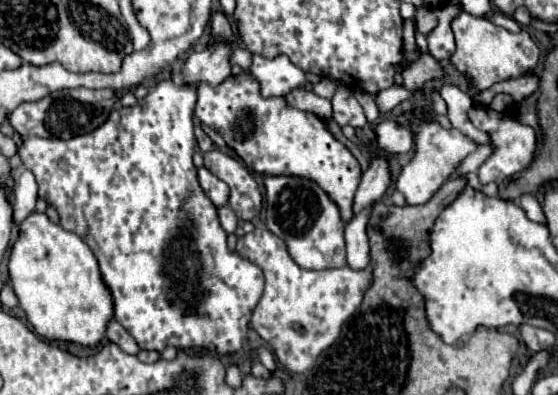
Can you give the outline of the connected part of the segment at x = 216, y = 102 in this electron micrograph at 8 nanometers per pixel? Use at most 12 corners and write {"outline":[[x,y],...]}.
{"outline":[[250,71],[200,83],[194,117],[252,171],[312,179],[354,217],[356,157]]}

